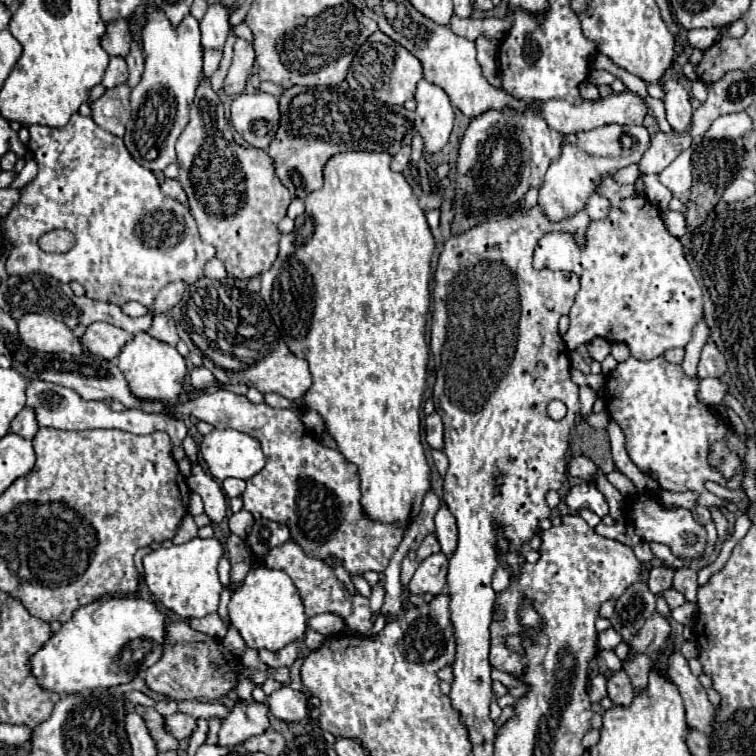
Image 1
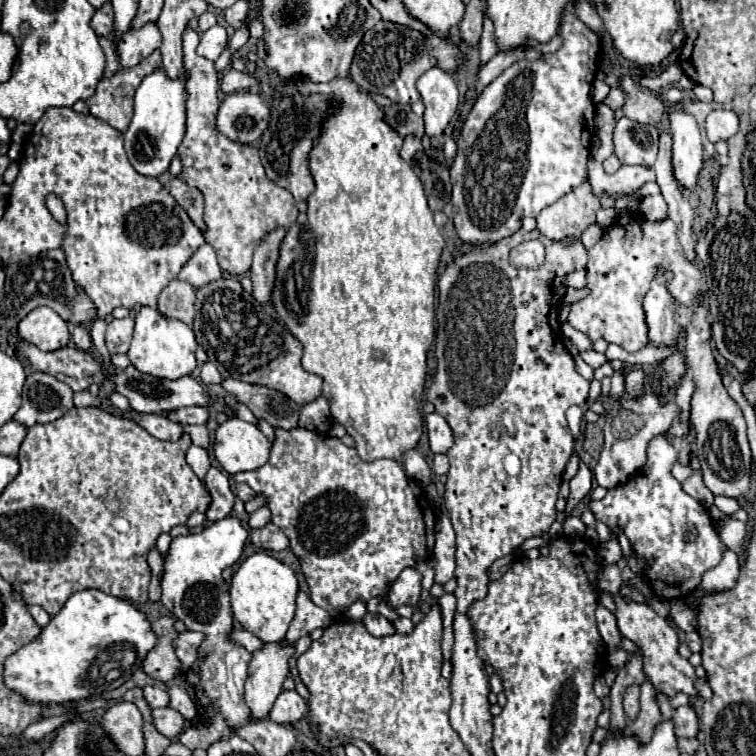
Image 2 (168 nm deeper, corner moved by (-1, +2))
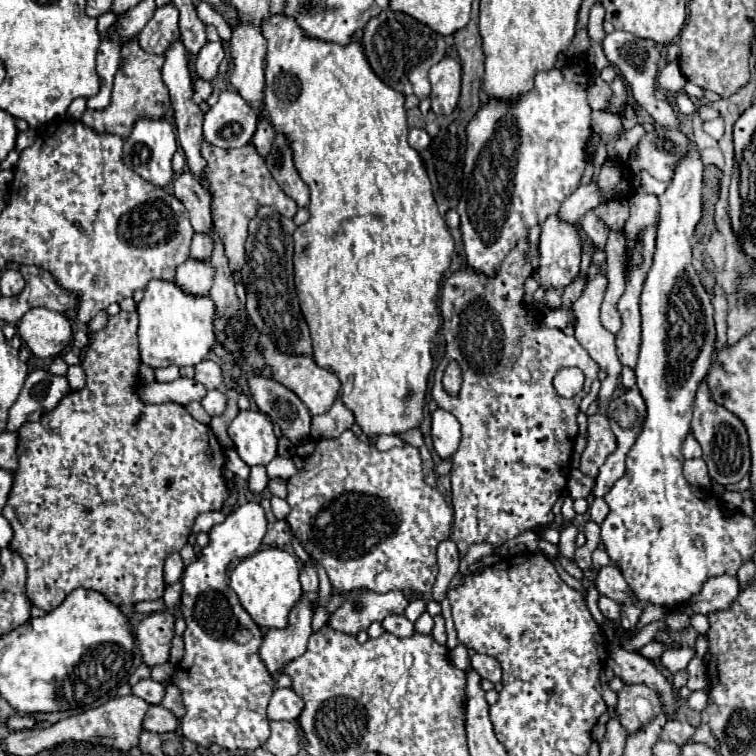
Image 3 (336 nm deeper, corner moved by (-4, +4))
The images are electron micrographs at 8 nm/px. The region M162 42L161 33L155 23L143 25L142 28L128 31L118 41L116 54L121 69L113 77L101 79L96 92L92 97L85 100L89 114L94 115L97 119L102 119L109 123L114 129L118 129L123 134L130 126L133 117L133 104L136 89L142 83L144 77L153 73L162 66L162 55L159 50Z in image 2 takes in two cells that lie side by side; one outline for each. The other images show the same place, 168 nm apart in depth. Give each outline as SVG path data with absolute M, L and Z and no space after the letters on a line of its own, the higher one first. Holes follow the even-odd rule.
M155 23L143 25L142 28L128 31L118 41L116 54L121 69L132 69L146 59L162 42L161 33Z
M156 49L138 65L132 67L132 69L120 69L113 77L101 79L98 86L96 86L94 95L85 100L85 103L88 105L89 114L94 115L97 119L106 121L114 129L121 131L122 134L126 132L133 117L136 89L138 89L146 75L153 73L153 71L162 66L162 62L161 52L159 49Z

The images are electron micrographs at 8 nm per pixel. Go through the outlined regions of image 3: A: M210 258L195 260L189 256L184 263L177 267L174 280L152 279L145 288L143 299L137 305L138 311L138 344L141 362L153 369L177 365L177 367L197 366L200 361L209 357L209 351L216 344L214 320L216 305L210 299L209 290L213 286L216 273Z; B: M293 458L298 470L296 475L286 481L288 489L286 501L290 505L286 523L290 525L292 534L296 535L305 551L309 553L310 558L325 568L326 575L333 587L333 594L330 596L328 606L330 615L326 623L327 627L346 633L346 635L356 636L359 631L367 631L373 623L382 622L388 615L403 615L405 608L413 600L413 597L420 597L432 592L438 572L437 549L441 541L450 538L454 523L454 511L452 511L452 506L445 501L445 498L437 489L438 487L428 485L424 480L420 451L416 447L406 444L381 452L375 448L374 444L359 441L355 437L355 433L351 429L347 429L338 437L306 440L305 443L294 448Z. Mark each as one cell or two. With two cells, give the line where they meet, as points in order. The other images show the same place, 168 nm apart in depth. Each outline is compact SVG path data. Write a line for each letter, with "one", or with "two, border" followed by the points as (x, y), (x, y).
A: two, border (174, 280), (179, 286), (192, 294), (208, 294)
B: two, border (412, 597), (403, 590), (376, 592), (351, 589), (341, 596), (342, 603), (330, 614)

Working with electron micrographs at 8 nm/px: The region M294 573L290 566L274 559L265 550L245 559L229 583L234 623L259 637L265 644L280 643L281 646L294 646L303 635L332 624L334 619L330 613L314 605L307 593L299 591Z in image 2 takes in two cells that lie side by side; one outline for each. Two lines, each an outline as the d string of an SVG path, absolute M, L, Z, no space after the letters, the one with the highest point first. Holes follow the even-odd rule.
M265 550L245 559L233 573L229 583L234 623L259 637L265 644L281 643L297 609L299 586L294 573L290 566L274 559Z
M299 591L296 604L297 609L294 620L289 625L286 637L280 643L281 646L294 646L294 643L303 635L308 635L314 629L325 628L333 623L334 619L330 613L314 605L307 593Z

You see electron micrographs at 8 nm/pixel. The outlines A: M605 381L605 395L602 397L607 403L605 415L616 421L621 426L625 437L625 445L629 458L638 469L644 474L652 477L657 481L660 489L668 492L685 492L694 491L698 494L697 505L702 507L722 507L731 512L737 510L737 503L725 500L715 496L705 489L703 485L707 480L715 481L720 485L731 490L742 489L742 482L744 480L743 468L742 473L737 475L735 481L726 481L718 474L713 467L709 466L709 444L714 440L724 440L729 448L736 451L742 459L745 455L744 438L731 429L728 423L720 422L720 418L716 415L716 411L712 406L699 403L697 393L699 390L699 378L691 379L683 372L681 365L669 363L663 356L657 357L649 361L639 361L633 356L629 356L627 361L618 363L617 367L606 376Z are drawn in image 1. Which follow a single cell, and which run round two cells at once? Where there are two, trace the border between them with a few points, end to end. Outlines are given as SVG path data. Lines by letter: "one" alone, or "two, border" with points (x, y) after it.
A: one

